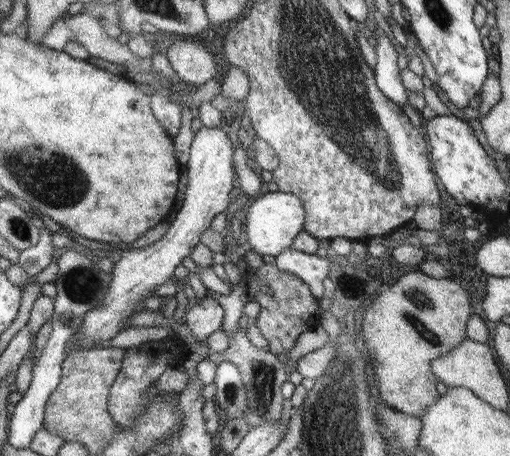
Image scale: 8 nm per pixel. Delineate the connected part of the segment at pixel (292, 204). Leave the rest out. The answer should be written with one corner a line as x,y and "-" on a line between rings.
268,192
260,195
247,212
243,222
251,250
260,256
283,253
292,246
298,233
304,231
306,216
302,201
294,193

